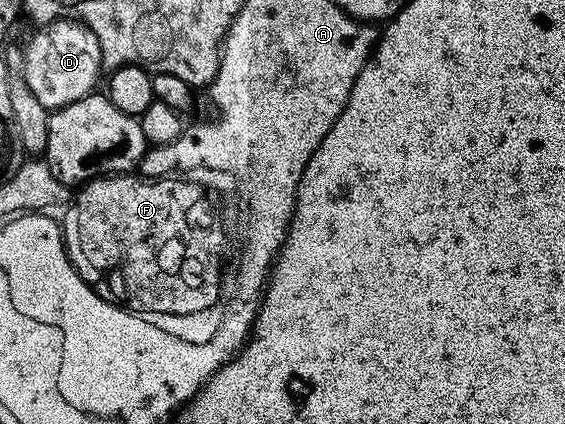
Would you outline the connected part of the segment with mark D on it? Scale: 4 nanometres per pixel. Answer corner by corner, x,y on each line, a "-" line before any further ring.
78,19
53,21
38,31
40,33
25,45
23,55
23,74
25,83
29,83
29,91
33,91
49,111
64,109
69,103
77,103
77,99
90,97
98,86
95,84
103,65
97,35

